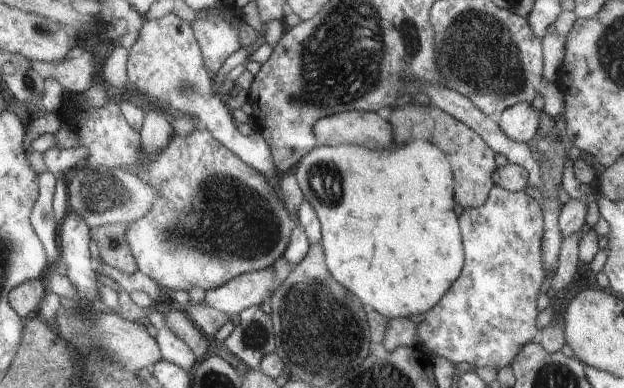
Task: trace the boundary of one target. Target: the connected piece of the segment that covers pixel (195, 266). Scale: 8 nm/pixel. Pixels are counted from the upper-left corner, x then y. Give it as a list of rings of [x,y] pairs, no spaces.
[[[198,126],[187,137],[174,133],[169,145],[150,164],[143,166],[141,159],[139,164],[127,168],[158,193],[149,213],[128,225],[126,240],[139,271],[163,287],[176,291],[189,291],[195,286],[205,291],[218,288],[234,277],[273,266],[290,244],[290,235],[297,220],[289,215],[289,210],[285,209],[283,200],[277,196],[267,177],[247,165],[204,127]]]

